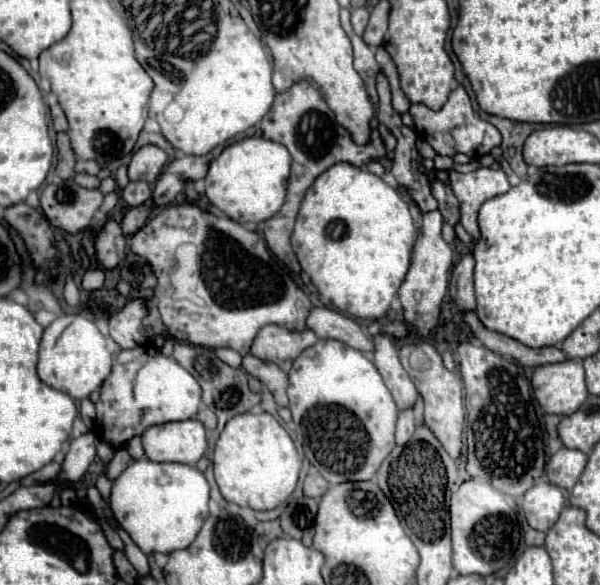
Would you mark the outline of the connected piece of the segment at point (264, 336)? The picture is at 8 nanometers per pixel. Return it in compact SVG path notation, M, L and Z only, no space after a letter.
M264 326L258 336L252 342L250 354L268 362L278 364L284 372L290 370L292 362L296 360L296 356L314 346L316 342L316 334L312 330L304 330L304 332L290 332L282 326Z

